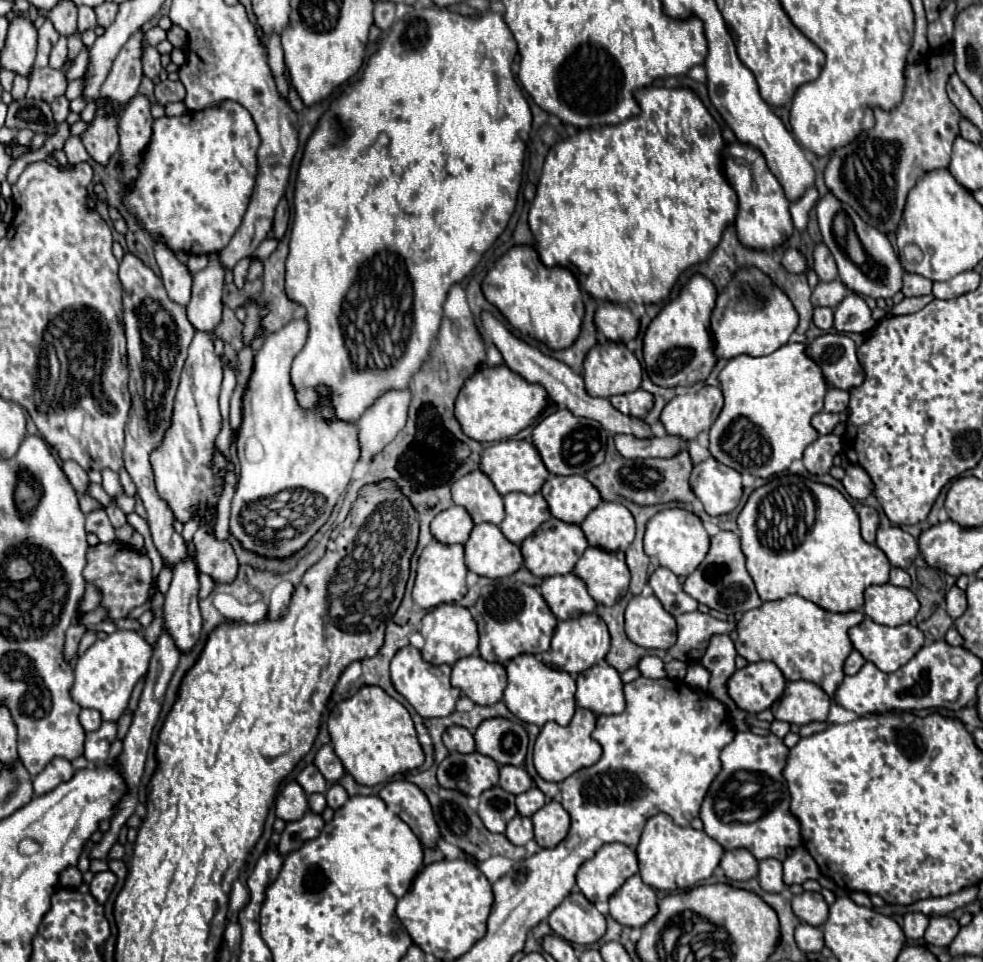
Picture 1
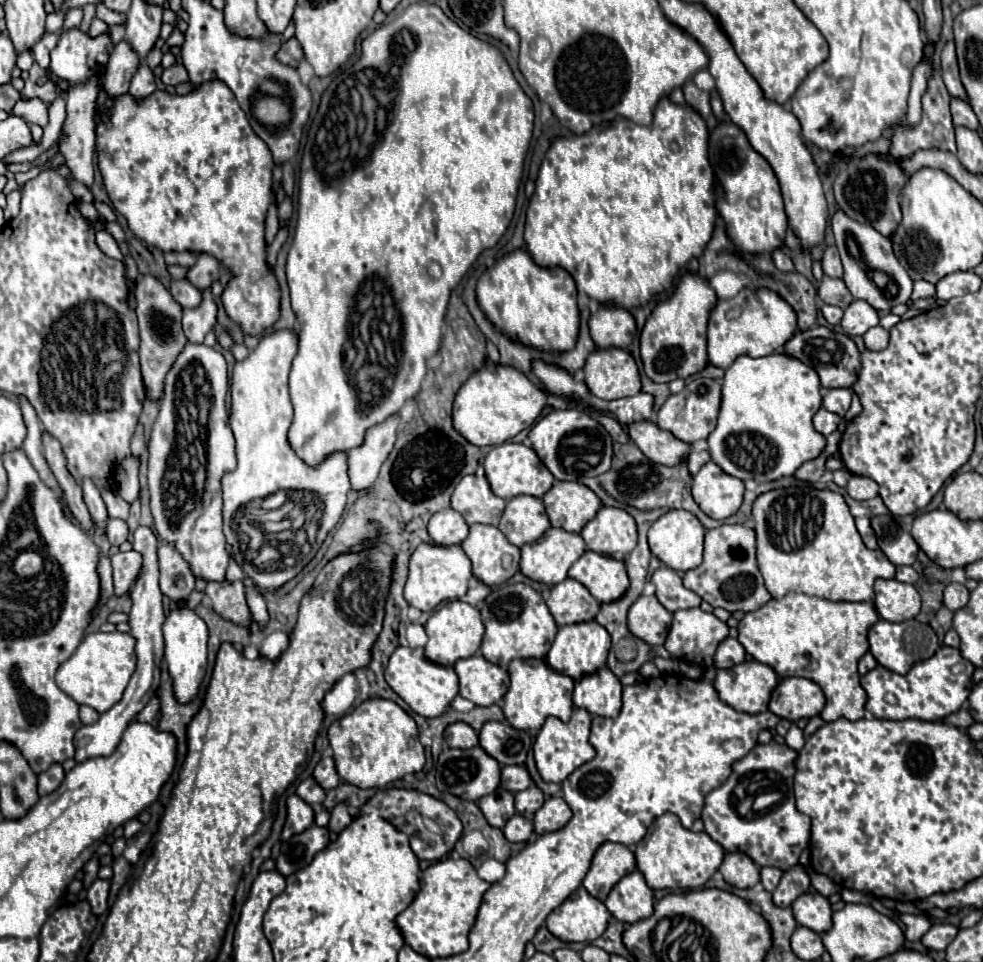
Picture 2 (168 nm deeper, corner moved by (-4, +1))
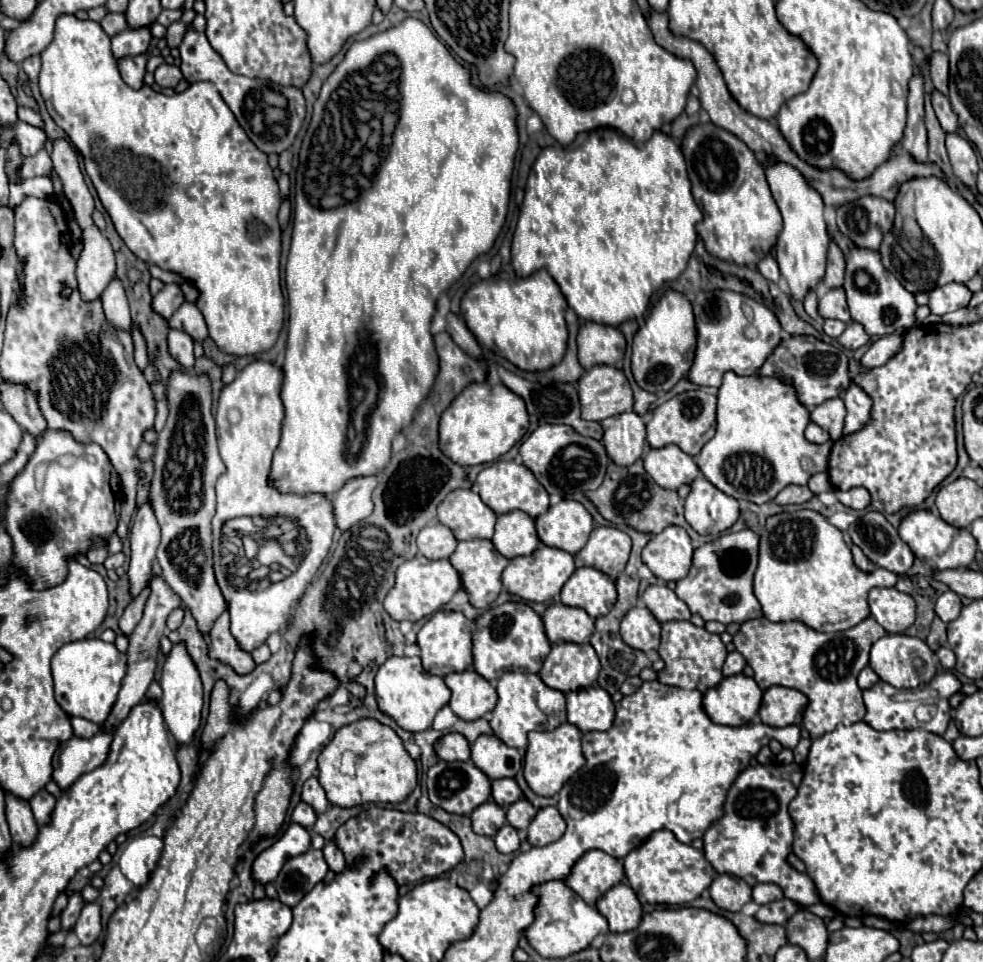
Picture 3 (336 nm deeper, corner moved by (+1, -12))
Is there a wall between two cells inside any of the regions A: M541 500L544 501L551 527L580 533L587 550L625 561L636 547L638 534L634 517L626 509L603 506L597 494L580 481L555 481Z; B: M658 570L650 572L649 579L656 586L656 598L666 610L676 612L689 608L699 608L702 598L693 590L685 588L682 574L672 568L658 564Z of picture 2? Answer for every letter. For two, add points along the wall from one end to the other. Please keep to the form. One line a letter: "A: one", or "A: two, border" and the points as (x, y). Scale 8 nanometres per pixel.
A: two, border (602, 505), (590, 519), (579, 532)
B: one

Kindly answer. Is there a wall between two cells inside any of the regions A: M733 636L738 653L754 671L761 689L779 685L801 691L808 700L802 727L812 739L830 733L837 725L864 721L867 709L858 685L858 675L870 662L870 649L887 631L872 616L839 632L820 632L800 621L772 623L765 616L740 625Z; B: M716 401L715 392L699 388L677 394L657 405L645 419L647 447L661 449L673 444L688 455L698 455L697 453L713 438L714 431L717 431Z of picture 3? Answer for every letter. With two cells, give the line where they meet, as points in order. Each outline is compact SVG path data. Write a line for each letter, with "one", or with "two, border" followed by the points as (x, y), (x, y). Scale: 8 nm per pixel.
A: one
B: one

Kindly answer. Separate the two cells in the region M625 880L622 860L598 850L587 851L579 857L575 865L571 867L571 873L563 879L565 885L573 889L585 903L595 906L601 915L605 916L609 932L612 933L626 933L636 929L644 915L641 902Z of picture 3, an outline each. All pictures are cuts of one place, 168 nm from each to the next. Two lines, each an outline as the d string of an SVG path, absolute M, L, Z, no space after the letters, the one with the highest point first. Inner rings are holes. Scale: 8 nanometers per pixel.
M598 850L587 851L579 857L571 873L563 879L567 887L592 906L603 893L625 880L622 860Z
M626 881L603 893L595 907L607 919L609 932L612 933L626 933L636 929L644 915L641 902Z

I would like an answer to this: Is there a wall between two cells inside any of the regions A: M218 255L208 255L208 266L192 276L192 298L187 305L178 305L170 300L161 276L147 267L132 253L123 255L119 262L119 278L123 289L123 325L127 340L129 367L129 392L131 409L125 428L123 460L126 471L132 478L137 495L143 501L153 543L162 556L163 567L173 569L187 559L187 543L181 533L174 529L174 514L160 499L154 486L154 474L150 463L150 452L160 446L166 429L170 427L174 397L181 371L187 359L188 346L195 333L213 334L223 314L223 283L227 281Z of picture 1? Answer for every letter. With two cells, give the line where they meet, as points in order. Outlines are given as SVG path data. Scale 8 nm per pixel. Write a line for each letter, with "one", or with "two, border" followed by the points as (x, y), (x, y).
A: two, border (185, 306), (187, 319), (197, 331)

